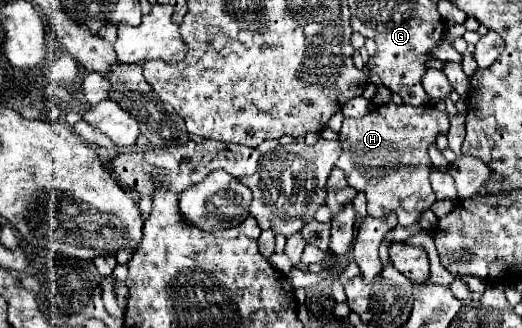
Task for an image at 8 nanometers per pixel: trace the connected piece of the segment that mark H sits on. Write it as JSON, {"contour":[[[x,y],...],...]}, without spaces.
{"contour":[[[385,103],[371,113],[367,113],[363,119],[345,119],[343,127],[339,131],[339,141],[343,145],[343,155],[337,159],[337,169],[341,169],[347,177],[347,183],[355,191],[363,191],[367,197],[367,213],[373,217],[379,217],[383,211],[391,209],[399,217],[399,225],[413,225],[419,221],[419,215],[429,209],[437,199],[429,183],[429,171],[433,171],[433,165],[429,161],[429,147],[435,143],[437,135],[447,135],[451,127],[447,111],[441,111],[433,105],[395,105]]]}

